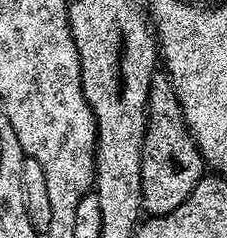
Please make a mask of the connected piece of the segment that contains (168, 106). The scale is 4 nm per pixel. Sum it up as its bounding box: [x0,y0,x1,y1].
[141,74,206,216]

